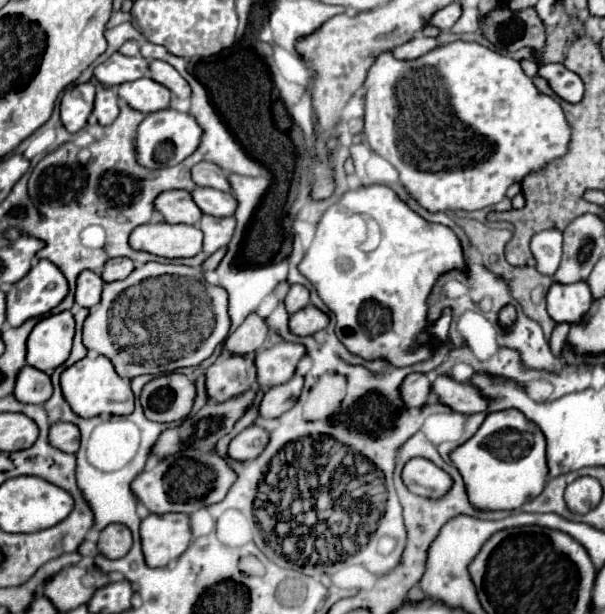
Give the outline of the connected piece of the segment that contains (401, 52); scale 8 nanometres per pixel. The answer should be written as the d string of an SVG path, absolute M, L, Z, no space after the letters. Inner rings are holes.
M421 34L421 36L415 36L409 42L397 46L393 52L395 52L395 58L413 60L413 58L419 58L419 56L427 54L429 50L433 50L437 46L439 46L439 40L437 38L427 38L427 36Z

